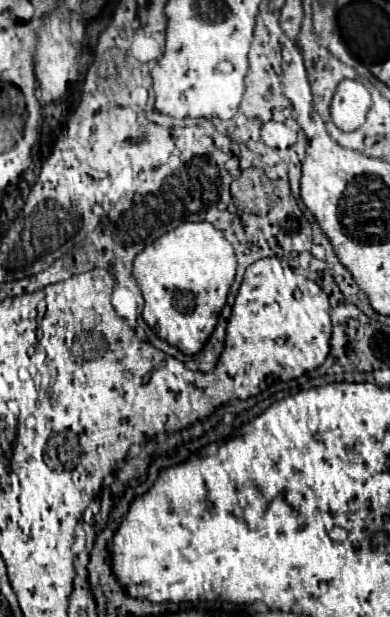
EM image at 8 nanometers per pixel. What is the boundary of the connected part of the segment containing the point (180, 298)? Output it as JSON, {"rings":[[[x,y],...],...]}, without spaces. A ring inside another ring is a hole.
{"rings":[[[182,223],[174,231],[162,235],[134,259],[134,279],[144,297],[142,317],[148,327],[184,355],[202,351],[220,311],[226,305],[226,295],[234,283],[236,255],[234,247],[210,223]]]}

